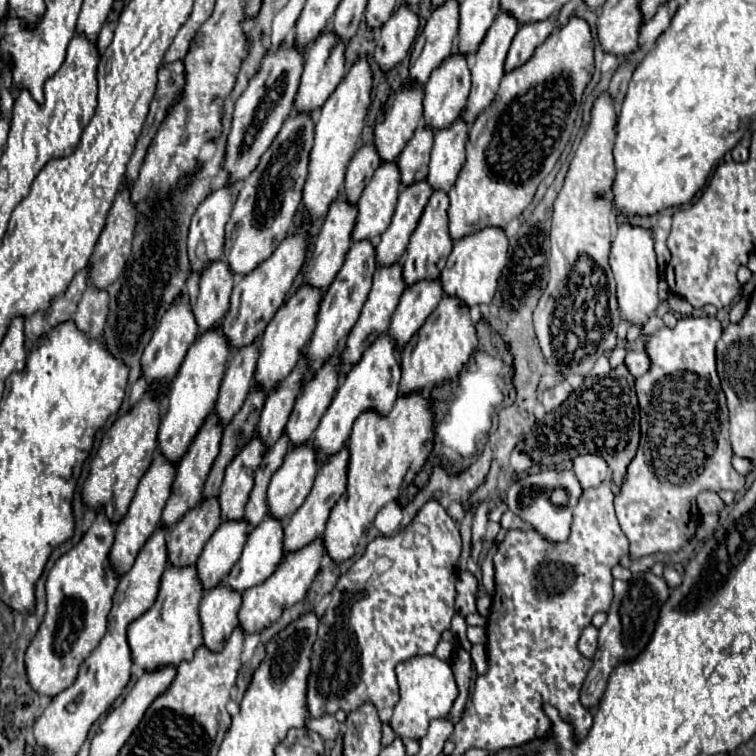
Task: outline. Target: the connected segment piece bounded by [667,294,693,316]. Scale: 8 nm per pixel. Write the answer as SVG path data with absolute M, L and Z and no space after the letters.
M669 294L668 302L674 302L677 304L677 310L680 312L681 316L691 316L693 312L693 306L688 303L685 299L679 297L678 295Z

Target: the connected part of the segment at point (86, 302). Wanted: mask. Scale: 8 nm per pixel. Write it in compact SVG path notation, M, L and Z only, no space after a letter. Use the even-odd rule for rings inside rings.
M89 284L83 298L77 304L77 312L73 316L73 322L81 330L85 330L91 336L99 338L103 334L107 310L109 310L109 292L99 290L97 286Z

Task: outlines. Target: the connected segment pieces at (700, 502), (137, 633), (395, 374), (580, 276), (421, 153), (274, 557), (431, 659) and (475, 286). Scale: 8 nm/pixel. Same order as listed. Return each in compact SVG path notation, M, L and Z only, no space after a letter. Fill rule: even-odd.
M705 490L705 492L701 492L701 494L697 496L697 506L699 506L701 514L721 512L721 510L725 508L723 500L719 498L719 494L717 494L717 492L709 492L709 490Z
M167 566L157 602L133 620L127 628L127 644L131 650L131 660L137 668L145 672L155 672L165 666L179 666L183 660L191 660L195 650L203 644L201 638L201 620L199 620L199 602L203 598L203 586L197 578L195 566L177 568Z
M383 334L381 338L377 338L363 354L363 358L351 366L347 378L343 380L343 384L339 386L339 390L335 392L335 398L331 402L331 406L327 408L319 428L315 430L313 436L313 450L317 452L317 460L323 462L331 456L335 456L339 450L343 450L343 446L349 440L351 434L351 426L355 422L355 418L361 412L367 410L375 410L381 416L387 416L395 404L395 398L399 396L399 380L401 380L401 366L399 366L399 352L395 350L393 340Z
M601 92L591 108L589 126L577 146L577 152L569 164L565 174L563 188L553 204L553 226L551 226L551 278L547 290L543 292L535 312L533 324L539 338L539 346L543 356L553 370L563 372L569 380L585 378L593 368L595 360L601 354L607 354L617 344L617 326L621 322L615 298L615 278L609 268L609 248L611 248L611 194L609 188L615 178L615 162L613 162L613 142L615 142L615 124L617 124L617 106L609 92ZM581 258L587 258L587 266L577 264Z
M419 126L397 160L403 188L427 178L431 146L433 146L433 132L427 126Z
M267 516L255 530L249 532L247 544L239 562L227 576L231 590L247 590L263 584L283 558L283 526L277 518Z
M415 656L397 666L397 680L401 698L393 708L391 728L399 738L421 740L427 734L429 722L435 718L445 718L457 698L457 684L451 666L437 656Z
M483 228L477 234L457 240L439 276L443 294L459 298L469 308L491 302L491 298L495 296L497 284L499 284L501 272L507 264L507 246L509 246L509 240L505 236L505 230L501 228Z

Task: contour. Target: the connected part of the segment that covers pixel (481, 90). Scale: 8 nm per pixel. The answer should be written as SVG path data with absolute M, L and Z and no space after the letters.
M507 12L497 14L493 26L487 30L487 36L483 38L483 42L479 46L479 52L473 58L473 64L469 64L469 68L471 68L471 94L467 98L467 106L465 106L465 114L463 114L463 120L467 122L467 126L471 126L475 122L475 118L493 102L493 98L499 90L499 82L505 74L503 72L505 56L507 56L507 50L509 50L511 40L517 30L519 30L519 24L513 16L509 16Z

